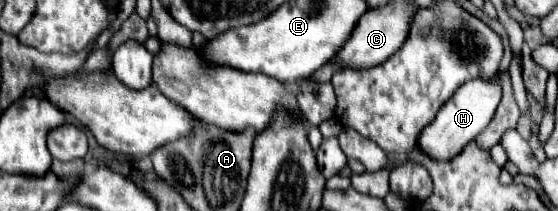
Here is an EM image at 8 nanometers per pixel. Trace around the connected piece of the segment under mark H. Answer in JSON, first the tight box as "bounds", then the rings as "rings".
{"bounds":[418,80,502,160],"rings":[[[470,80],[464,86],[460,86],[454,96],[440,108],[436,114],[436,120],[430,122],[418,136],[418,148],[426,152],[428,156],[434,156],[436,160],[448,160],[450,156],[456,156],[462,152],[462,148],[472,142],[490,122],[494,116],[494,110],[502,98],[502,88],[496,80]]]}

